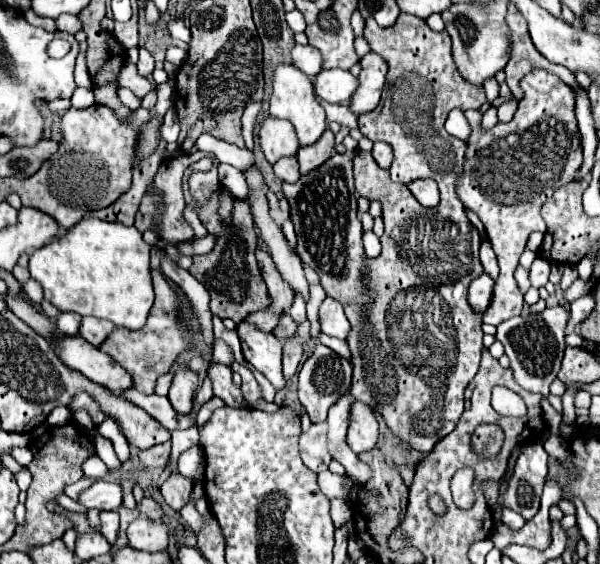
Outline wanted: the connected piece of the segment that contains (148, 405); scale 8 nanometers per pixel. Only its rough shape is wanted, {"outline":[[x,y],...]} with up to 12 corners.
{"outline":[[136,388],[118,396],[146,410],[168,430],[196,426],[192,414],[178,414],[166,396]]}

